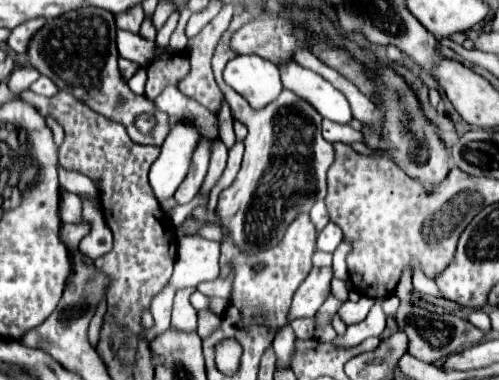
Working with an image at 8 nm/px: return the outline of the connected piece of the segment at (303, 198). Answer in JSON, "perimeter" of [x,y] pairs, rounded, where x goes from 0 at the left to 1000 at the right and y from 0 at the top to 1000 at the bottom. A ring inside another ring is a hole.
{"perimeter":[[[457,89],[433,121],[425,179],[441,232],[449,232],[465,311],[497,337],[497,358],[489,368],[493,400],[485,442],[473,474],[441,505],[437,553],[445,600],[465,611],[469,637],[485,658],[513,668],[533,658],[545,637],[557,637],[577,584],[585,584],[601,553],[621,553],[633,526],[653,516],[653,453],[669,426],[669,384],[641,353],[645,305],[621,268],[589,242],[565,237],[549,268],[509,289],[485,253],[457,232],[445,216],[445,184],[461,158],[453,100]]]}

